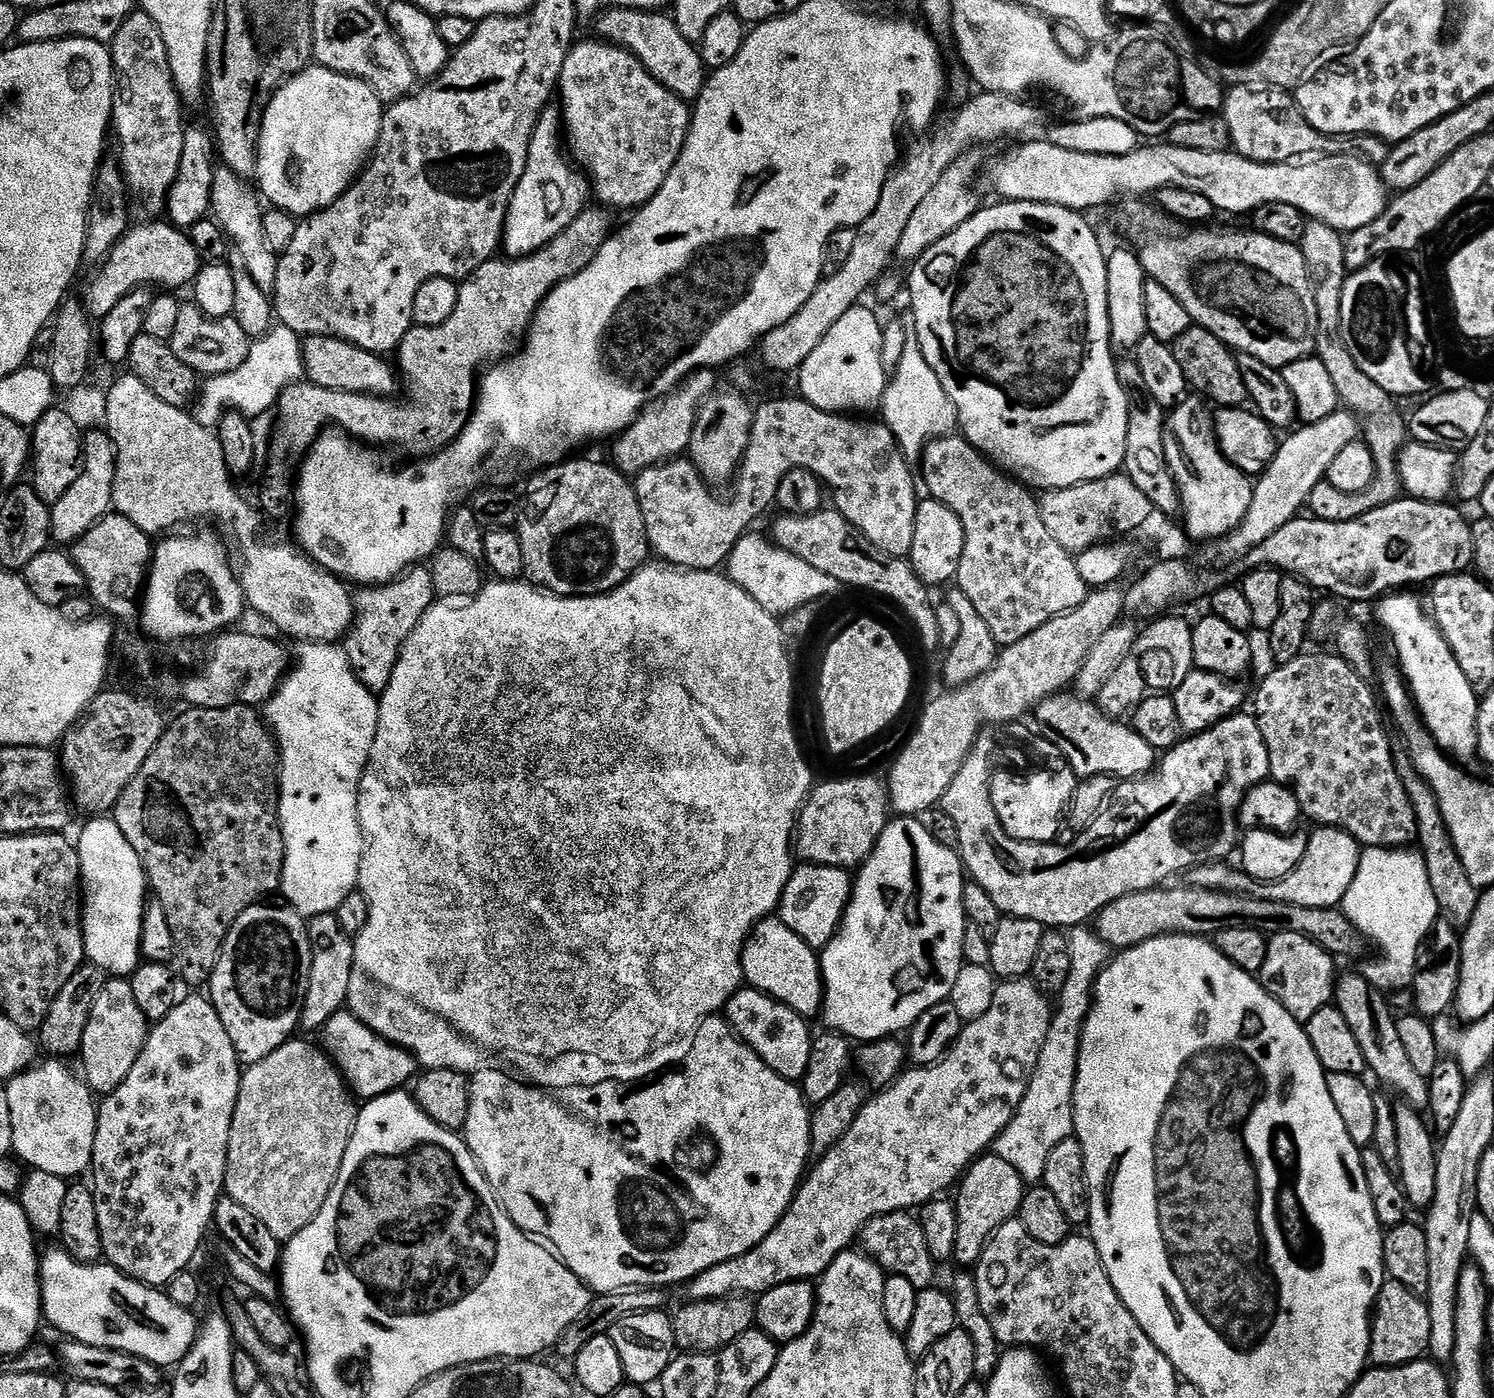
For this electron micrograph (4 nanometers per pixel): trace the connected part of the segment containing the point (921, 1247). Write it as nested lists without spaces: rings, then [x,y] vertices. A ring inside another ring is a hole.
[[[911,1211],[870,1218],[870,1222],[866,1222],[866,1226],[860,1229],[858,1244],[864,1255],[880,1265],[888,1276],[910,1278],[917,1290],[933,1287],[937,1283],[938,1262],[930,1254],[930,1246],[926,1246],[926,1234],[922,1234],[919,1219]]]

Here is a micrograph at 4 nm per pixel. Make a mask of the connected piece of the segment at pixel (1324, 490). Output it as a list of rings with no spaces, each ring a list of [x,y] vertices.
[[[1312,220],[1305,223],[1304,233],[1298,247],[1300,253],[1306,258],[1308,274],[1313,284],[1316,285],[1320,337],[1316,343],[1315,355],[1320,357],[1321,362],[1326,366],[1326,371],[1330,373],[1330,379],[1334,382],[1334,390],[1338,390],[1343,407],[1362,421],[1362,439],[1374,454],[1376,473],[1370,486],[1366,486],[1366,490],[1361,492],[1343,492],[1327,482],[1314,486],[1314,490],[1310,490],[1306,508],[1316,520],[1322,522],[1350,522],[1354,518],[1362,518],[1362,514],[1378,506],[1386,506],[1390,502],[1401,499],[1402,496],[1398,457],[1400,449],[1406,443],[1405,417],[1403,420],[1399,410],[1392,406],[1393,401],[1388,392],[1382,390],[1378,382],[1366,378],[1362,370],[1358,370],[1358,362],[1354,362],[1354,358],[1348,353],[1340,337],[1342,290],[1345,280],[1350,275],[1346,266],[1344,241],[1345,237],[1335,228],[1326,226],[1320,220]]]

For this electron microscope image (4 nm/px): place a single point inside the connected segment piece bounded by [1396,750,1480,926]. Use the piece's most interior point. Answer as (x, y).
(1457, 898)

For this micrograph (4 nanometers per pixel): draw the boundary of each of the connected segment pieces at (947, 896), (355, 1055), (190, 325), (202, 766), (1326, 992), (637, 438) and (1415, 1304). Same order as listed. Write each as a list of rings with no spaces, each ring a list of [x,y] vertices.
[[[902,816],[889,819],[888,825],[882,830],[882,838],[878,838],[876,848],[870,854],[870,858],[859,869],[852,886],[852,900],[848,909],[844,911],[844,921],[840,923],[840,931],[837,932],[829,944],[819,953],[820,972],[824,975],[824,1003],[822,1005],[822,1020],[833,1032],[847,1036],[849,1041],[871,1042],[873,1040],[886,1040],[895,1037],[896,1032],[907,1033],[930,1006],[938,1006],[945,1003],[951,997],[954,990],[954,982],[958,982],[958,974],[964,967],[964,955],[962,954],[962,938],[964,937],[964,925],[966,917],[962,906],[962,890],[966,883],[964,865],[958,855],[957,849],[942,846],[922,826],[918,818]]]
[[[350,1011],[334,1014],[334,1018],[330,1018],[330,1022],[326,1022],[326,1026],[322,1029],[323,1036],[324,1051],[332,1057],[333,1064],[344,1077],[344,1083],[348,1085],[353,1097],[361,1101],[367,1102],[403,1089],[404,1083],[417,1075],[416,1060],[405,1048],[391,1044],[389,1040],[370,1030]]]
[[[192,302],[181,303],[178,323],[170,343],[174,354],[178,354],[178,358],[182,358],[186,366],[190,366],[204,378],[230,374],[230,370],[238,370],[238,366],[246,362],[248,351],[252,348],[252,340],[246,334],[246,330],[238,326],[235,318],[215,320]]]
[[[250,704],[226,706],[218,710],[209,708],[183,709],[185,712],[176,721],[169,723],[164,729],[162,738],[154,750],[150,750],[150,758],[142,762],[142,770],[134,774],[130,786],[122,790],[122,798],[118,798],[114,809],[114,819],[122,834],[126,834],[126,842],[134,846],[138,858],[142,862],[144,872],[148,876],[148,886],[155,903],[166,910],[166,922],[170,922],[170,934],[174,934],[174,967],[176,975],[180,977],[189,989],[200,990],[209,983],[214,974],[214,966],[218,966],[218,958],[222,946],[226,942],[226,934],[234,926],[234,922],[246,909],[261,903],[271,892],[281,891],[280,879],[284,873],[284,839],[280,829],[280,747],[276,744],[276,737],[268,727],[265,717],[260,716],[255,707]]]
[[[1302,934],[1268,936],[1266,962],[1262,962],[1258,979],[1299,1024],[1305,1025],[1310,1018],[1314,1018],[1314,1014],[1318,1014],[1318,1010],[1333,1003],[1338,979],[1335,963],[1337,961],[1331,952],[1310,942],[1310,938]]]
[[[677,390],[671,396],[653,403],[640,413],[640,417],[629,428],[619,433],[610,457],[615,467],[625,474],[635,474],[655,464],[666,464],[669,460],[683,457],[687,453],[690,434],[696,421],[698,399],[696,400],[694,393],[684,391]]]
[[[1389,1279],[1380,1288],[1372,1317],[1372,1345],[1368,1351],[1377,1368],[1397,1368],[1421,1359],[1430,1342],[1430,1310],[1425,1297],[1415,1296],[1397,1280]]]

